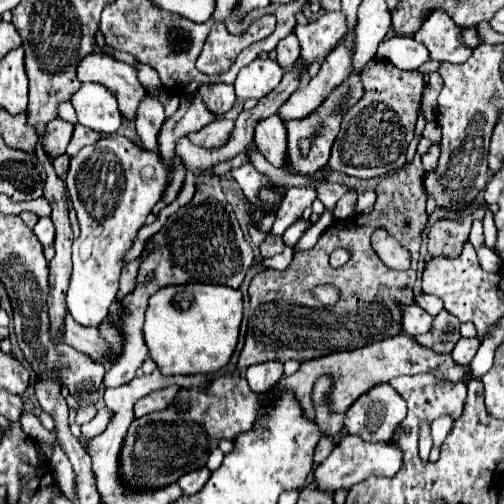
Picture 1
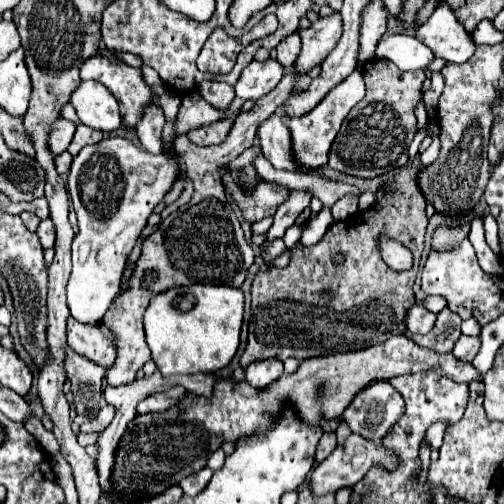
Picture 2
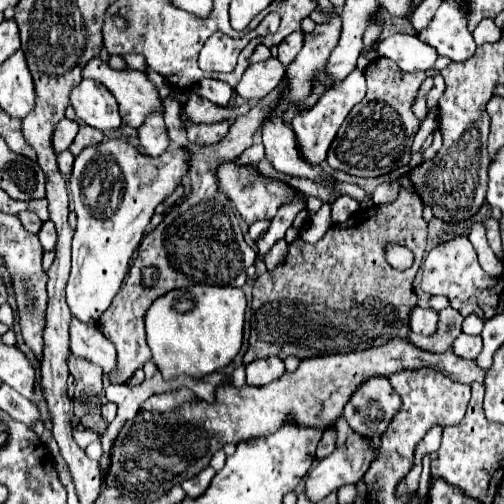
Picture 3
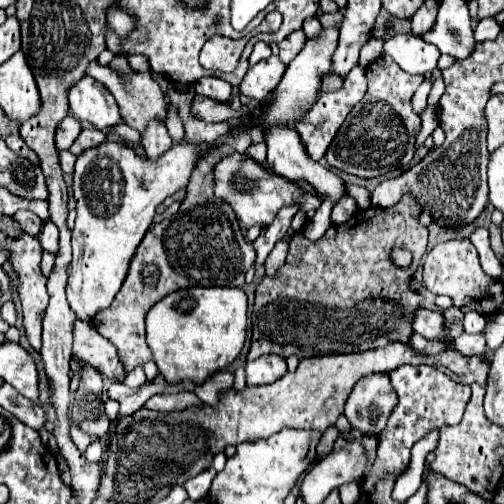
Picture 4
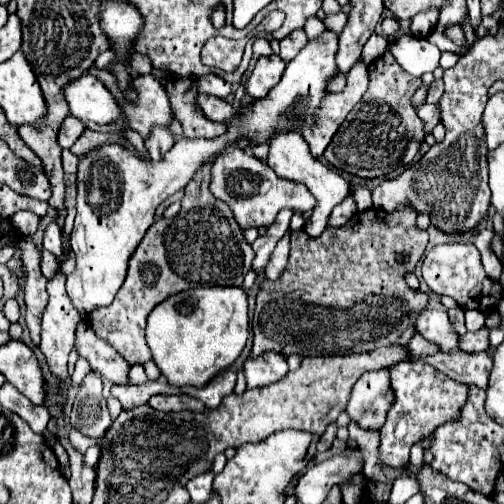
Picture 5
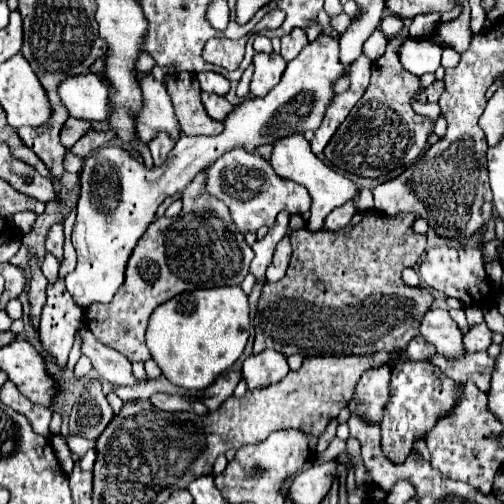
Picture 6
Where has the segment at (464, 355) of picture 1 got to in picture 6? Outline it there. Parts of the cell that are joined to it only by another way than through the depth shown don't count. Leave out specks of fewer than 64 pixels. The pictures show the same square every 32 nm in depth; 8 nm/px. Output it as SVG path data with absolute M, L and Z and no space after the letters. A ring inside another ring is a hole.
M486 322L472 326L466 334L464 334L464 348L468 352L480 352L486 350L492 344L492 330L486 326Z

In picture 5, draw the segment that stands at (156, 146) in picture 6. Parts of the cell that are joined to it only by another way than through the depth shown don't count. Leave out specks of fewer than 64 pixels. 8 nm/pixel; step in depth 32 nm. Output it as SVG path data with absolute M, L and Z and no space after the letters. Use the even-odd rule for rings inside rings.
M156 128L150 136L150 140L144 142L148 152L150 152L150 158L156 162L160 158L164 158L164 154L172 148L174 144L174 136L168 132L168 130L162 130L162 128Z

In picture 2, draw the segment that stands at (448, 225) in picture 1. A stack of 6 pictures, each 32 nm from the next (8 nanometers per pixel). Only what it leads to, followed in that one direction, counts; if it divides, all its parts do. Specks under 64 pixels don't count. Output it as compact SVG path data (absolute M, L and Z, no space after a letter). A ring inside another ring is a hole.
M468 222L464 226L460 226L460 228L438 228L434 232L434 238L432 238L432 248L434 250L440 250L440 248L446 248L446 246L456 244L462 238L468 236L468 230L470 230Z

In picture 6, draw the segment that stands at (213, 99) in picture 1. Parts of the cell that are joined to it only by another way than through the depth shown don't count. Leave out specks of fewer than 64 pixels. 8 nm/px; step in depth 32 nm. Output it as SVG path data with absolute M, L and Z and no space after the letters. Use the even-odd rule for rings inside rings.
M198 72L196 78L198 78L200 88L204 92L212 92L212 94L224 96L230 90L230 82L222 74L216 74L216 72Z

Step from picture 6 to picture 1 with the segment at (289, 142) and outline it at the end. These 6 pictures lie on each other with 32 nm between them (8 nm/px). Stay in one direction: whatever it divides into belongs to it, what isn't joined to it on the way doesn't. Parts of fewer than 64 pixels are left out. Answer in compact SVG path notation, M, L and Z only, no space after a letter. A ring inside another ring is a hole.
M280 114L258 122L254 132L254 142L258 150L264 154L264 158L276 168L288 166L288 162L284 160L284 152L288 150L286 140L288 140L288 132L286 132L286 124L280 120ZM324 210L320 214L320 218L316 222L312 222L312 226L302 234L302 238L298 240L294 250L308 250L308 248L312 248L328 226L330 226L330 210Z

